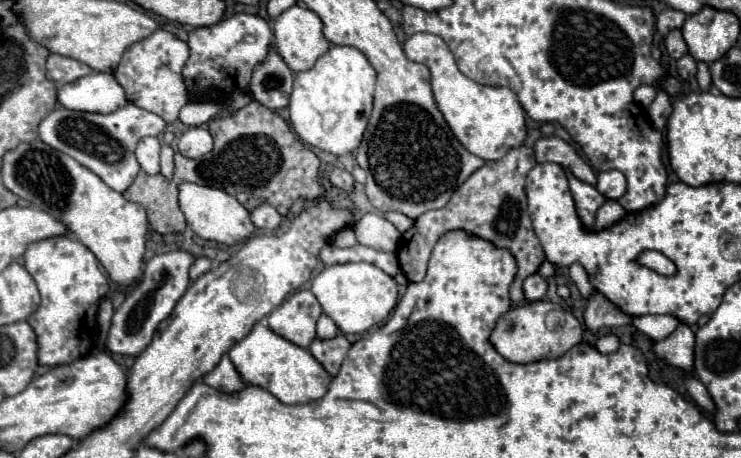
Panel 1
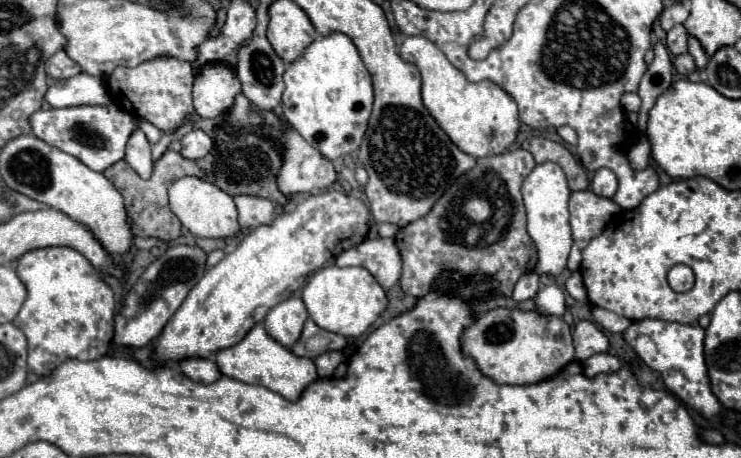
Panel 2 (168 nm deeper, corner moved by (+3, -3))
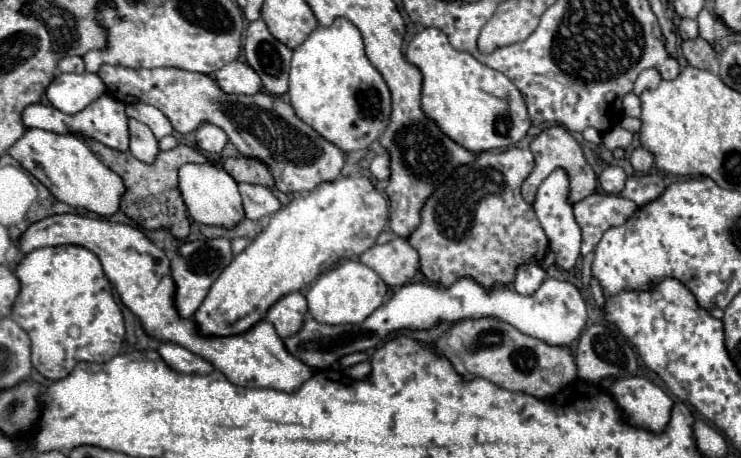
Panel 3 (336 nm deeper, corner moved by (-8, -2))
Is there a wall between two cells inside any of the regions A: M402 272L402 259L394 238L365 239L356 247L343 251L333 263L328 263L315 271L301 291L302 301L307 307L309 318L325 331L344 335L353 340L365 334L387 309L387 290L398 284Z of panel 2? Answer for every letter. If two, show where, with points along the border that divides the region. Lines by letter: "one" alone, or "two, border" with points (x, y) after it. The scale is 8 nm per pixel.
A: two, border (332, 263), (342, 267), (362, 266), (386, 290)

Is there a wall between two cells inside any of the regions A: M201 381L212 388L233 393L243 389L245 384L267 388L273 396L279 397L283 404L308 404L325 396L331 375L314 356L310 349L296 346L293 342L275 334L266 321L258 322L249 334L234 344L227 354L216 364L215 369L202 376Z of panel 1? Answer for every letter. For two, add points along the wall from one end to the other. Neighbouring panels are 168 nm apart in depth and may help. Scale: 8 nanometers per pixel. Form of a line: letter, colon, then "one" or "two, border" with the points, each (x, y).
A: two, border (227, 354), (235, 372), (245, 383)

